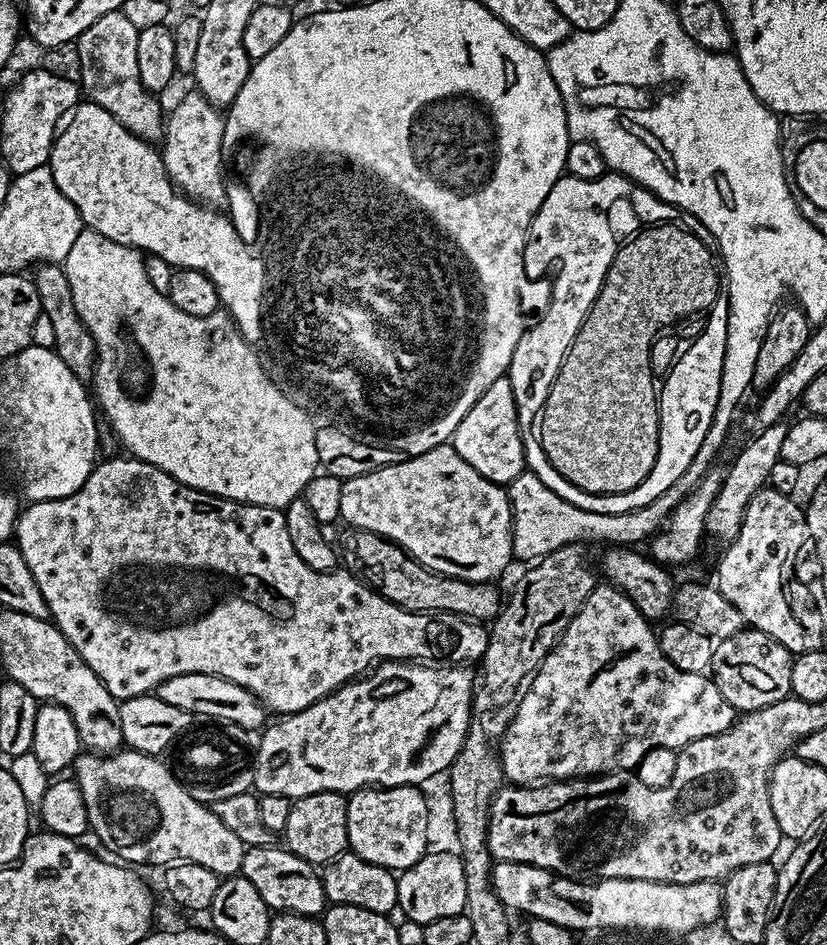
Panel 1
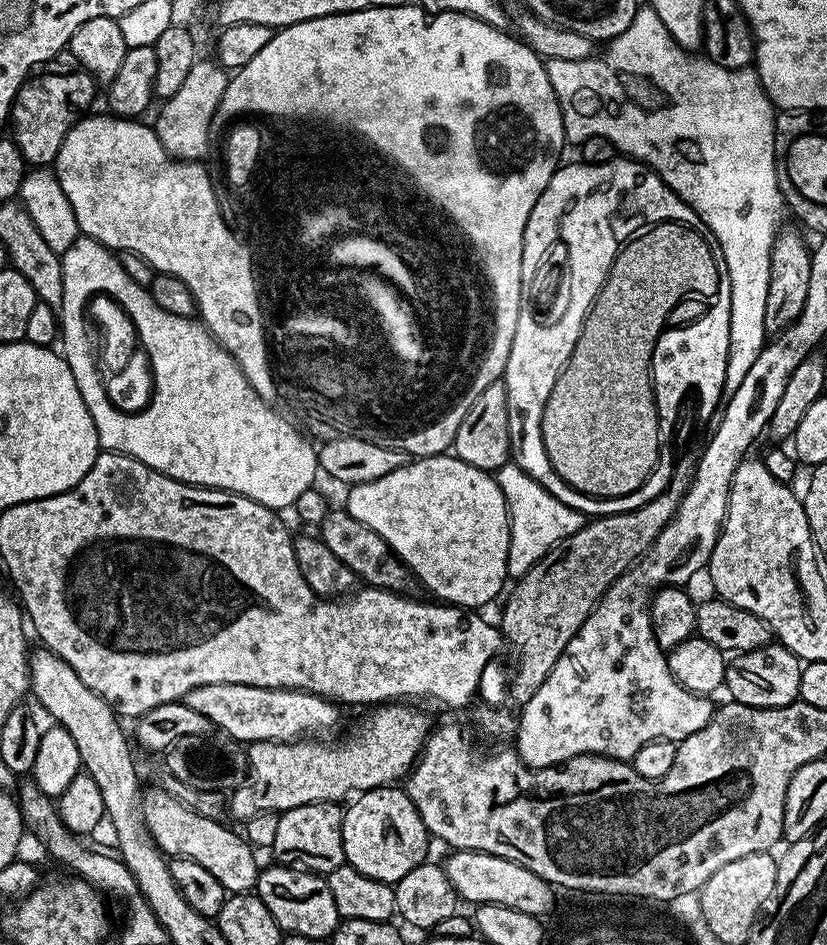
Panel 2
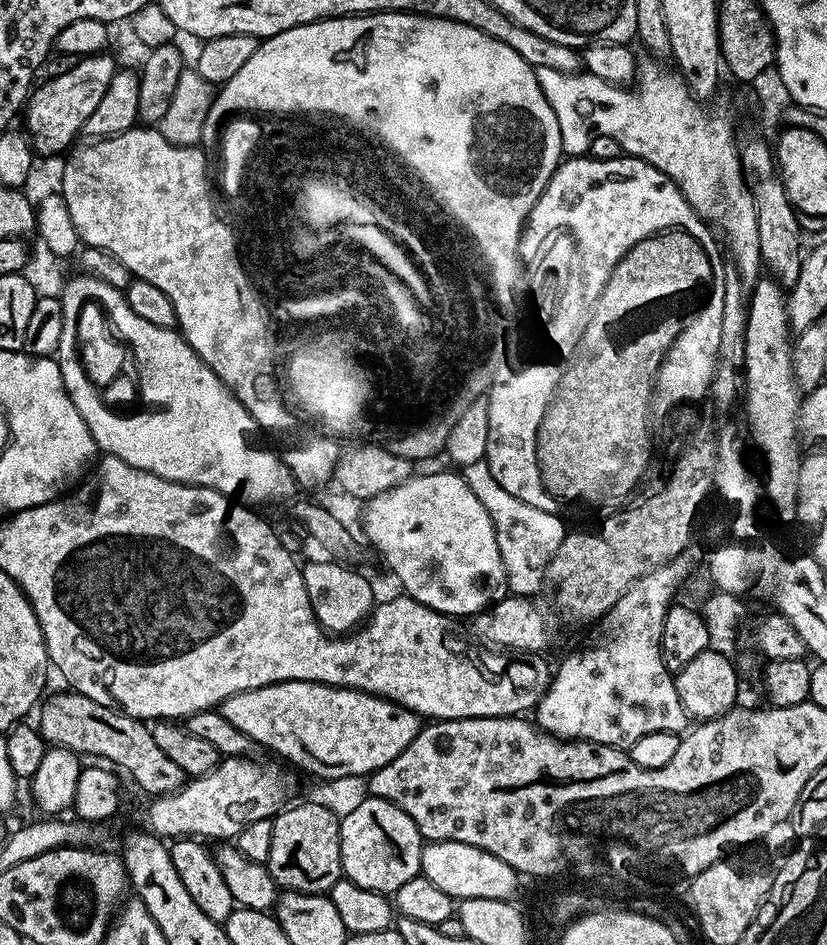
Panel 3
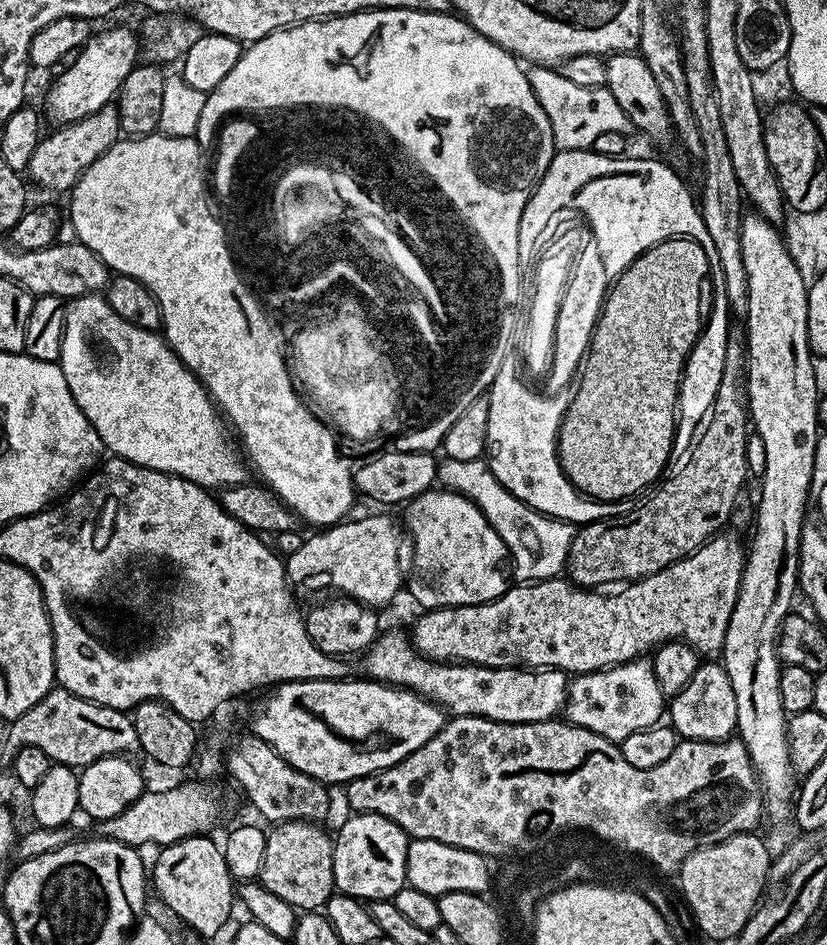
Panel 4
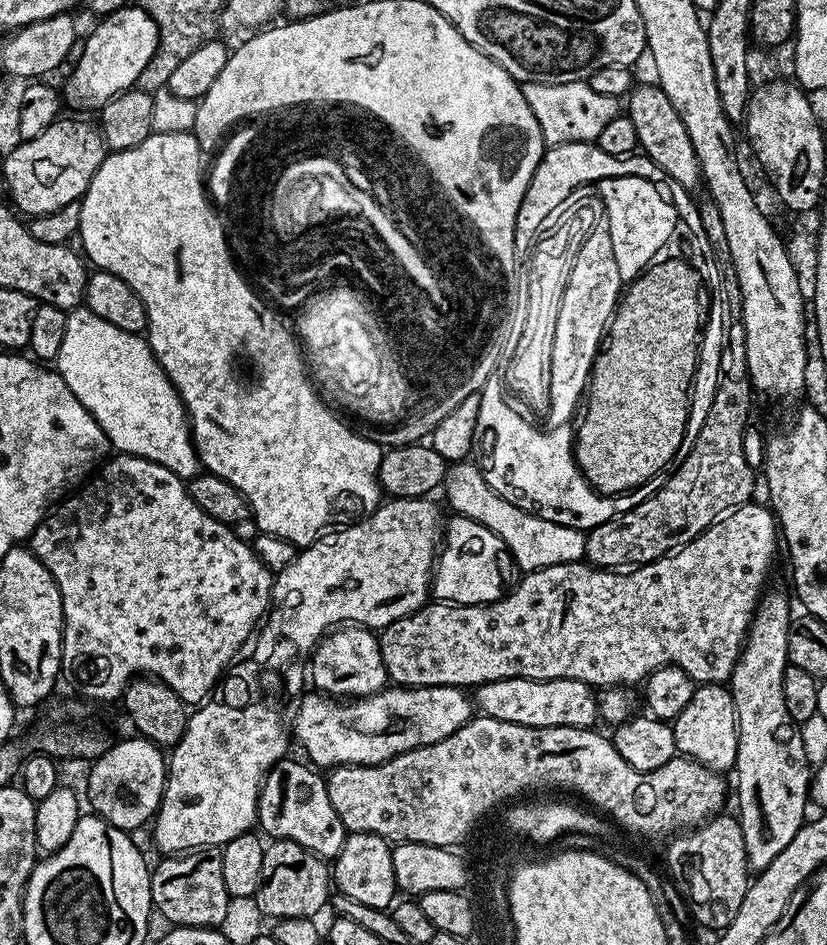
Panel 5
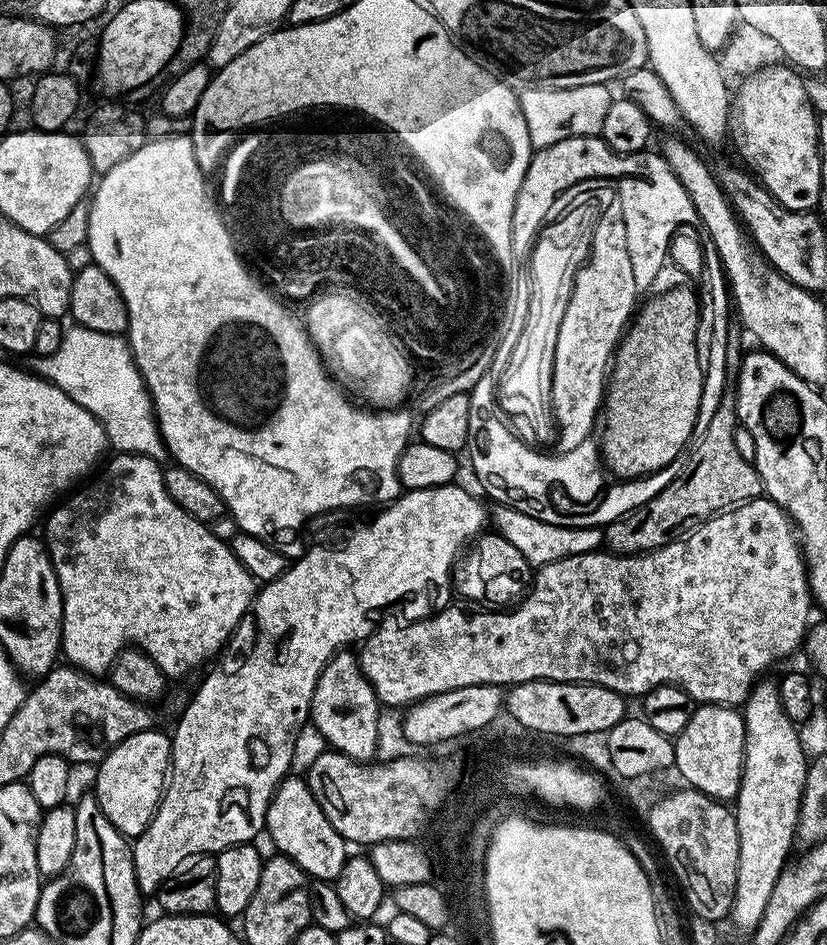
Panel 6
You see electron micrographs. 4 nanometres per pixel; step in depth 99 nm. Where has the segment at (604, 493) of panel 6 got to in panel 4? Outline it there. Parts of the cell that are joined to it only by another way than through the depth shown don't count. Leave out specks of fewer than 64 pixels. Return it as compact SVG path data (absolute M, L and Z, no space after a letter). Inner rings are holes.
M505 364L498 370L491 388L486 395L490 402L490 419L486 424L486 442L484 450L486 463L494 478L514 498L518 498L526 506L544 516L552 516L555 520L566 520L573 526L583 526L592 520L617 515L618 508L612 502L597 502L583 494L568 480L562 470L560 457L556 455L556 435L560 432L560 423L564 417L565 405L551 400L548 396L539 396L526 381L520 377L521 369Z

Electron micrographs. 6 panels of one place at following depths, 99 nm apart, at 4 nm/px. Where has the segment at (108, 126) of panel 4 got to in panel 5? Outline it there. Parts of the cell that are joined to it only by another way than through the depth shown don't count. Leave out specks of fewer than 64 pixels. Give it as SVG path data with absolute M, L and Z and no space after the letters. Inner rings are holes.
M57 118L45 132L34 138L21 139L17 148L3 157L4 184L12 195L11 203L25 217L50 215L70 202L80 200L104 161L106 145L99 127L95 123L87 124L84 118L64 119Z

